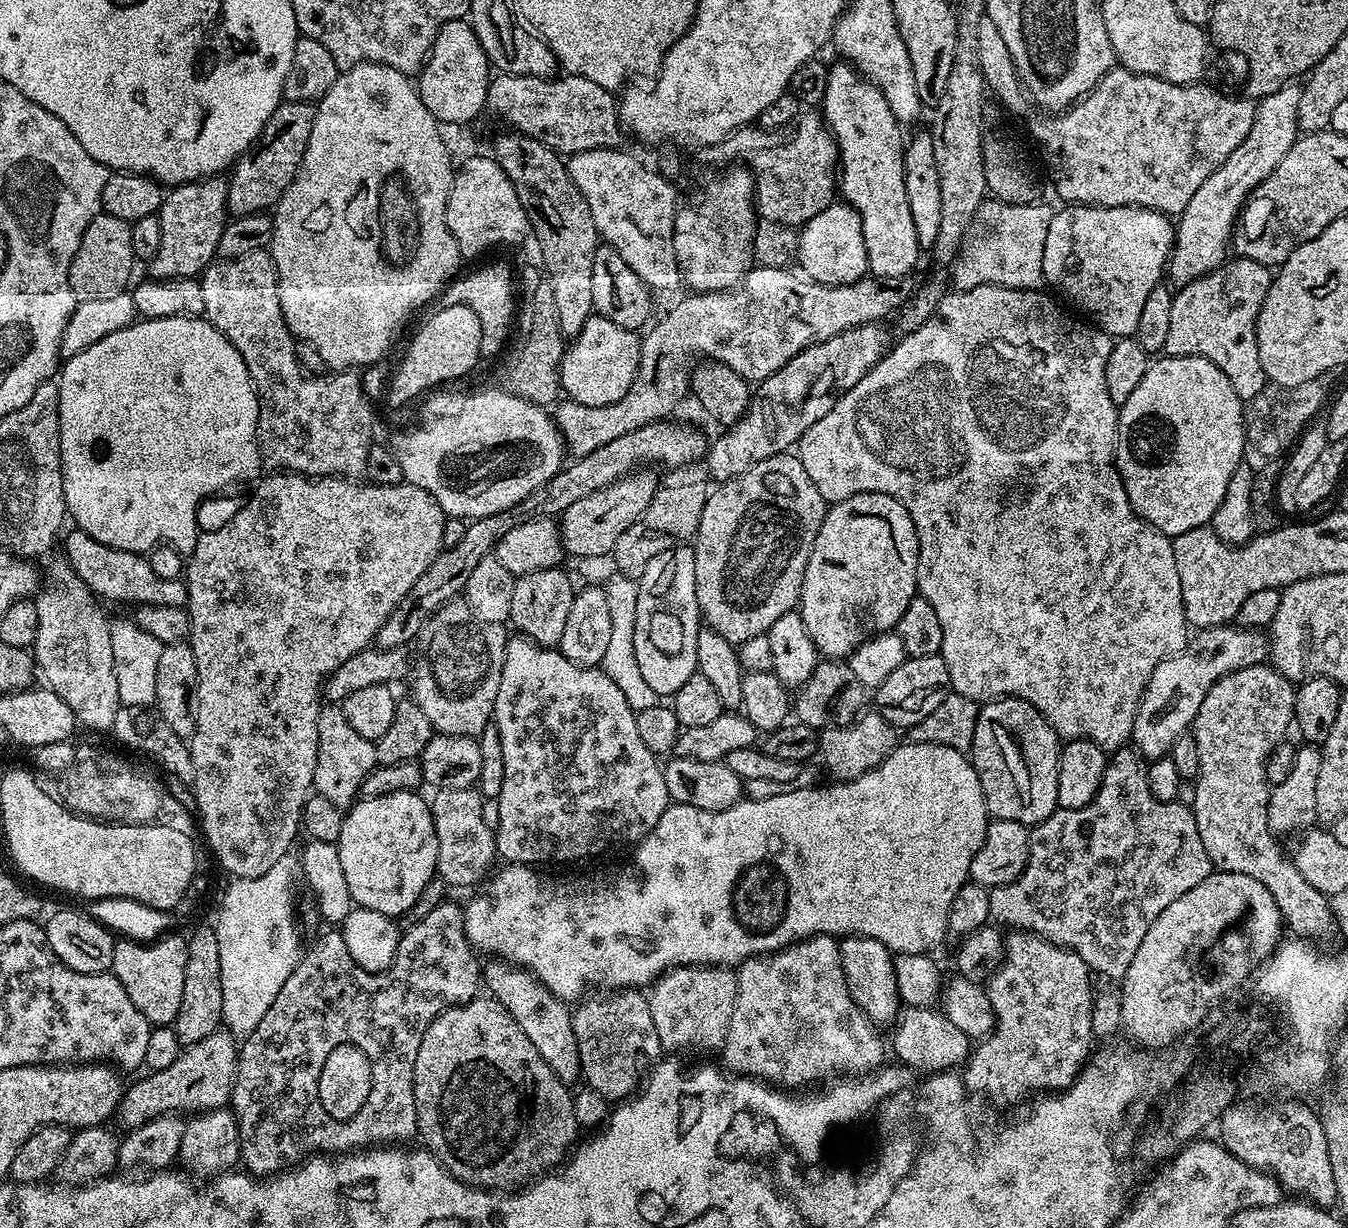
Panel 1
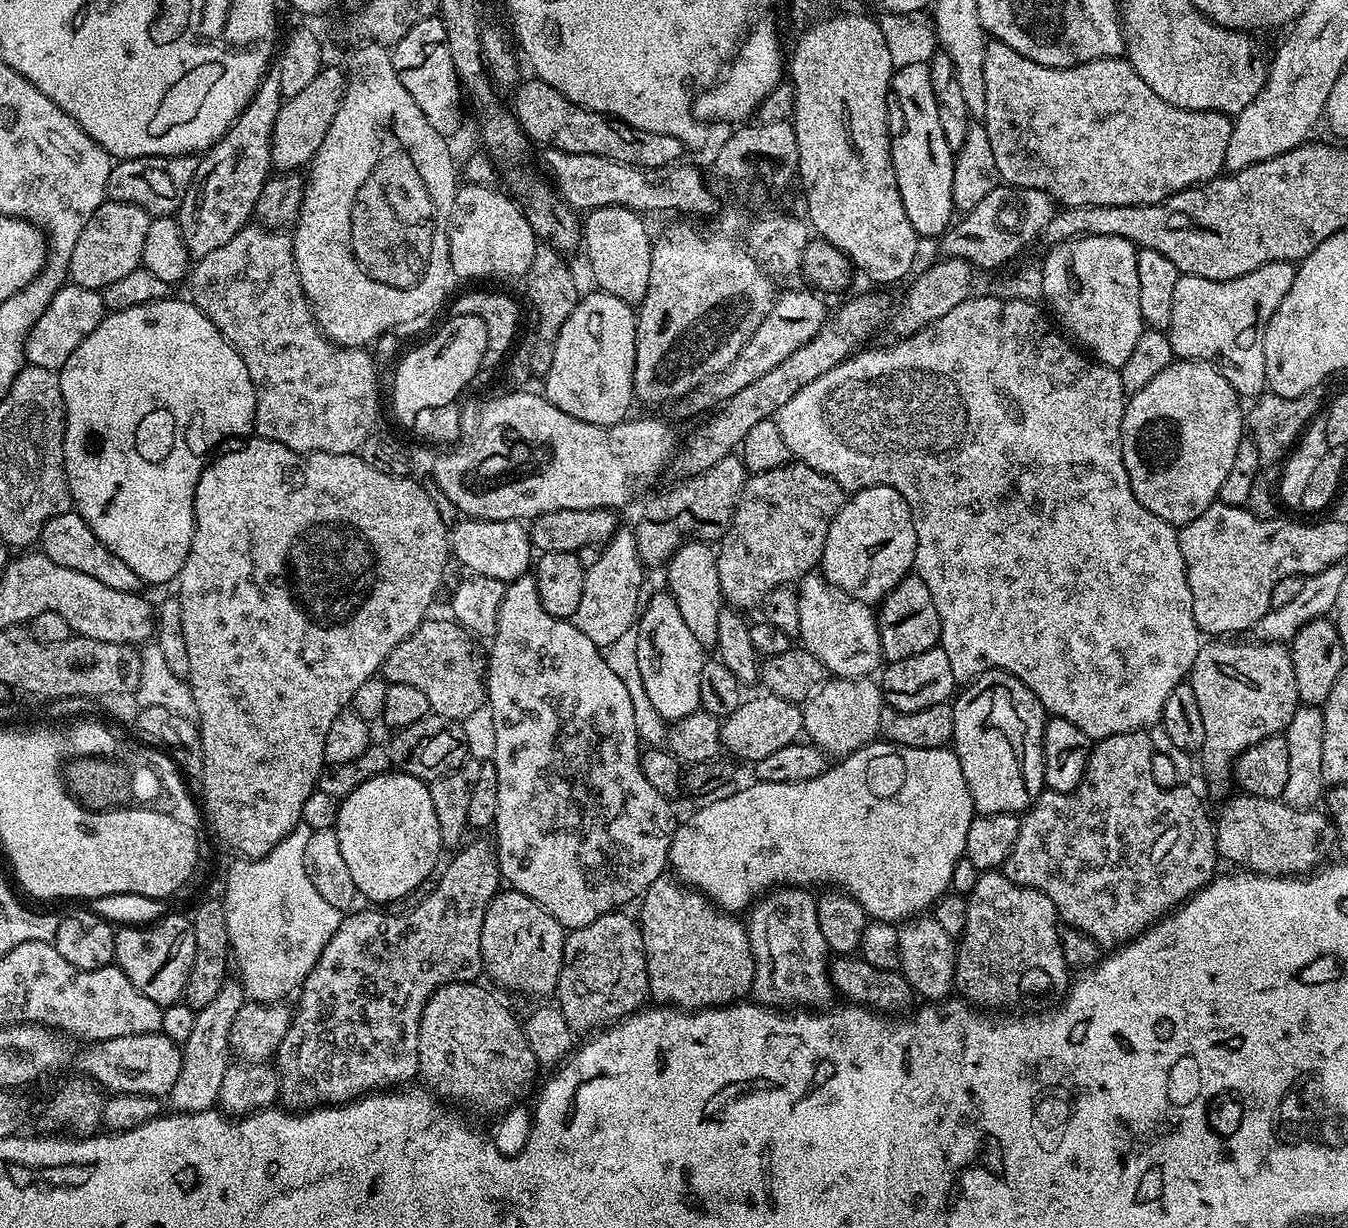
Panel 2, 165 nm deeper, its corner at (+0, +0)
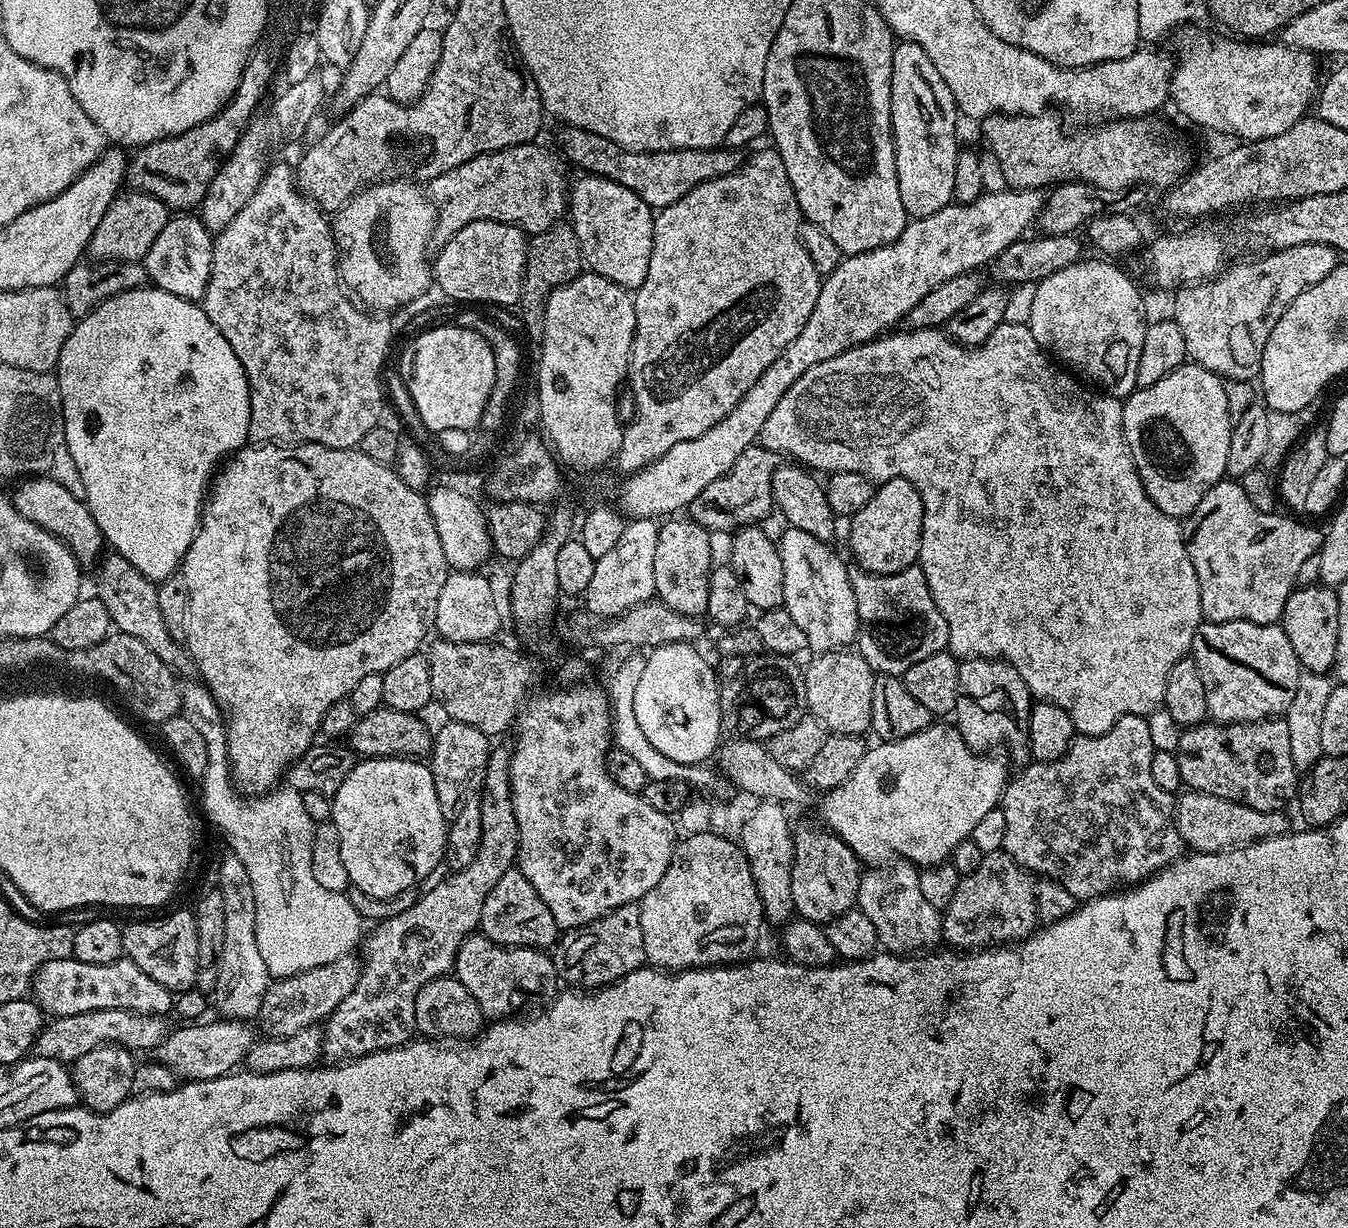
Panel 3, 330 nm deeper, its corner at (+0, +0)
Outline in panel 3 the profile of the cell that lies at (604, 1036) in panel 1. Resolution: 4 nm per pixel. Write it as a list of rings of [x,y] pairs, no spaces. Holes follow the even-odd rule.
[[[637,903],[619,907],[571,936],[561,958],[558,958],[559,977],[563,983],[570,983],[567,985],[595,990],[645,965],[641,914]]]

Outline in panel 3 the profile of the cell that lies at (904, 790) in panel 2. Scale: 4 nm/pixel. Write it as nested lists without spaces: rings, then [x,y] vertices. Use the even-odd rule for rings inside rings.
[[[933,722],[926,730],[922,730],[918,734],[910,734],[901,740],[889,740],[887,742],[877,743],[877,748],[869,747],[864,753],[862,762],[858,762],[858,766],[854,770],[854,774],[850,778],[846,778],[846,782],[842,782],[831,792],[823,797],[824,800],[824,820],[829,832],[834,832],[842,838],[842,842],[846,842],[846,846],[850,846],[850,850],[854,850],[854,854],[868,866],[880,866],[885,862],[895,861],[897,858],[907,860],[909,864],[917,866],[931,866],[934,864],[945,863],[951,857],[952,852],[958,846],[958,842],[969,839],[974,830],[974,826],[978,826],[978,821],[985,814],[990,814],[990,810],[994,810],[1001,803],[1004,795],[1004,785],[1010,779],[1010,771],[999,760],[996,754],[981,754],[975,752],[970,746],[966,746],[966,742],[962,738],[962,734],[951,723]]]

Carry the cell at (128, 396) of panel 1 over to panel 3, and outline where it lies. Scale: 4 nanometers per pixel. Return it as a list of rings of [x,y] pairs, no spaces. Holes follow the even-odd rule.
[[[145,286],[118,294],[99,304],[94,311],[79,317],[73,323],[71,334],[66,338],[66,346],[62,346],[62,354],[56,363],[54,375],[61,390],[66,444],[70,450],[70,458],[74,458],[74,464],[78,466],[78,474],[82,474],[85,486],[83,501],[88,505],[94,522],[98,522],[98,530],[104,536],[107,547],[115,555],[124,556],[126,562],[130,562],[130,566],[138,569],[146,579],[153,582],[167,579],[183,565],[186,550],[196,537],[202,505],[206,500],[206,489],[217,471],[218,462],[249,443],[250,390],[242,362],[238,362],[238,354],[234,354],[230,342],[222,338],[218,326],[210,322],[199,303],[178,298],[155,286]]]

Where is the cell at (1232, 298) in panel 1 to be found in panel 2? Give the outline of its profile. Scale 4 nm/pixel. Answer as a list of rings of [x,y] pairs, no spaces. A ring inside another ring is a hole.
[[[1270,262],[1250,274],[1242,274],[1233,280],[1211,280],[1181,274],[1174,287],[1173,313],[1167,329],[1173,357],[1213,364],[1241,398],[1255,398],[1261,395],[1268,383],[1264,331],[1274,310],[1278,310],[1282,298],[1286,298],[1286,290],[1294,286],[1296,269],[1297,265],[1292,262]]]

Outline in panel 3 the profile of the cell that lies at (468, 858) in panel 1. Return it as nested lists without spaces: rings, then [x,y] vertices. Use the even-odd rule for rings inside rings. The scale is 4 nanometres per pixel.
[[[448,720],[440,729],[435,729],[430,767],[434,778],[434,794],[438,794],[438,807],[442,809],[442,818],[446,822],[458,818],[467,800],[477,796],[483,789],[485,780],[489,779],[488,744],[490,737],[482,734],[482,730],[474,730],[474,726],[466,726],[466,722]]]

